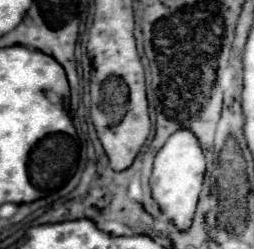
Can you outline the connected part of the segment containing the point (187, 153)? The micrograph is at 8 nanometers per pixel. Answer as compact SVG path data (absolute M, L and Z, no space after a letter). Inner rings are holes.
M179 129L177 133L173 133L155 157L153 175L151 175L153 199L159 203L159 207L163 211L167 211L171 215L171 221L179 229L191 227L195 207L199 201L199 193L201 193L203 181L205 181L205 163L207 161L205 161L205 153L199 145L199 139L189 129Z

